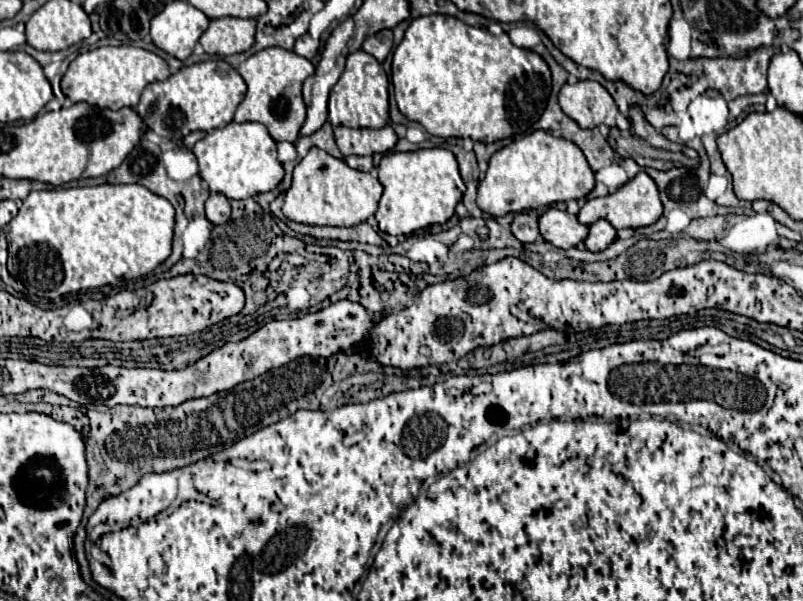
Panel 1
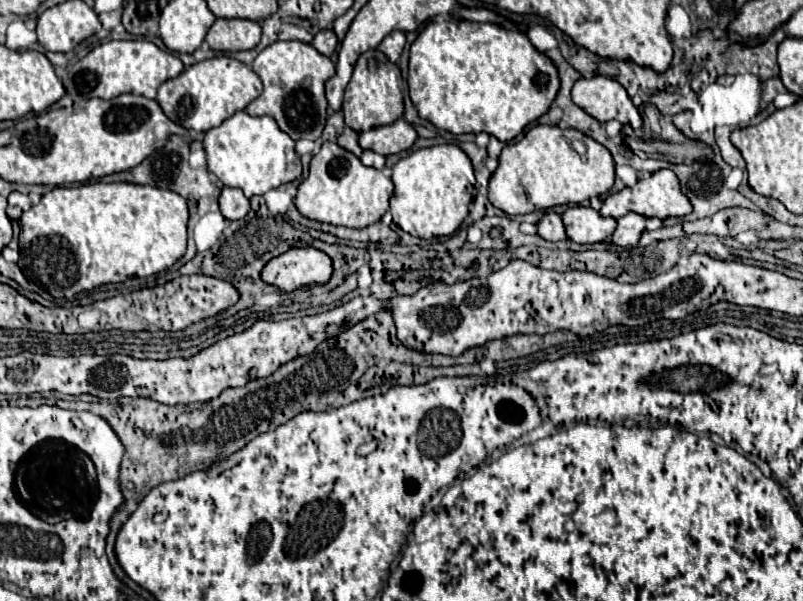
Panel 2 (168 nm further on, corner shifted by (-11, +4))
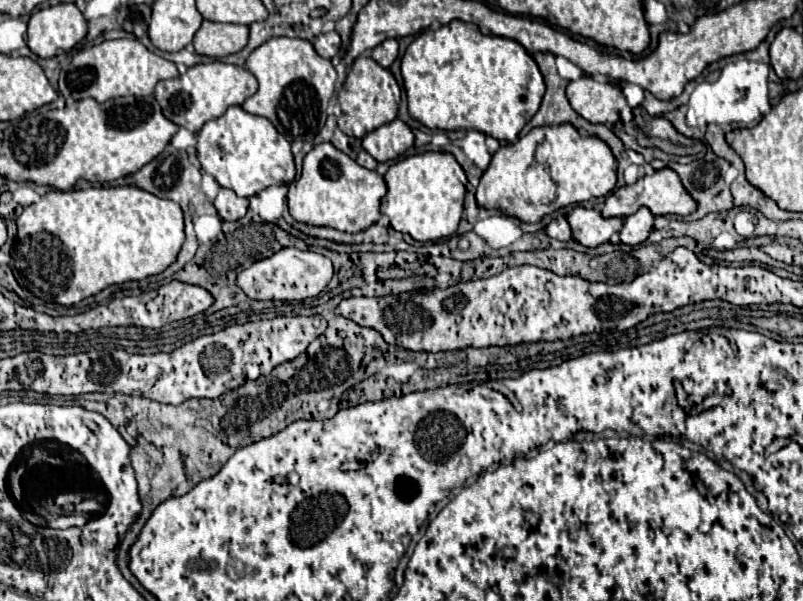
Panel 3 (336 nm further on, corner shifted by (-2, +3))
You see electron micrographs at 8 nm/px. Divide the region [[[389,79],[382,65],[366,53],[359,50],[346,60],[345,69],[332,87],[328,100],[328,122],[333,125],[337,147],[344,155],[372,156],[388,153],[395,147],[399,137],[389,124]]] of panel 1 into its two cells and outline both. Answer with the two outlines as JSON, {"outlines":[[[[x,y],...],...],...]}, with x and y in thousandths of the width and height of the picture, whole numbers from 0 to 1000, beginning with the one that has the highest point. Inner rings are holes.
{"outlines":[[[[452,83],[433,92],[430,115],[411,151],[407,176],[408,203],[415,208],[415,213],[431,210],[474,215],[484,203],[483,143],[484,131],[468,97]]],[[[484,206],[474,215],[436,213],[420,210],[415,213],[420,245],[428,258],[463,260],[483,255],[492,245],[497,228]]]]}

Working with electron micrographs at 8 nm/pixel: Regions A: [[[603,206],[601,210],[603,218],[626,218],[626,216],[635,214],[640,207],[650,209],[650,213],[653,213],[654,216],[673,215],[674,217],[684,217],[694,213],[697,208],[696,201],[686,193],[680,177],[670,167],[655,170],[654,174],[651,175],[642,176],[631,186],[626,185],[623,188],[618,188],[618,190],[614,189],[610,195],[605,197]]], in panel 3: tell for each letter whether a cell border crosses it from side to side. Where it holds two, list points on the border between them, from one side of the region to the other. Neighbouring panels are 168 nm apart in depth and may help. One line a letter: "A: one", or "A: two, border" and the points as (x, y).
A: one

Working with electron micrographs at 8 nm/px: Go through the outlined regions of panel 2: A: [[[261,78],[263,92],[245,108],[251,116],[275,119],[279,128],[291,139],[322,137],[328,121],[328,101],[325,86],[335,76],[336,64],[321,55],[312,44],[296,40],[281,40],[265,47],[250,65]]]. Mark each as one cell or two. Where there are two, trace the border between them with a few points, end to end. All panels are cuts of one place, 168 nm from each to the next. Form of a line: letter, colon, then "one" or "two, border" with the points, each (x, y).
A: one

